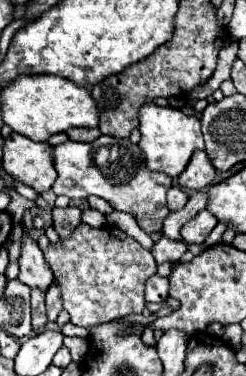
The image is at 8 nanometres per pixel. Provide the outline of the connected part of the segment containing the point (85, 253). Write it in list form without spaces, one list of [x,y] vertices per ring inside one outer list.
[[[85,223],[69,239],[63,239],[59,247],[51,245],[45,251],[45,259],[61,283],[63,307],[71,315],[71,323],[81,327],[95,327],[117,317],[141,313],[145,309],[145,281],[157,271],[153,255],[121,229],[93,229]]]

